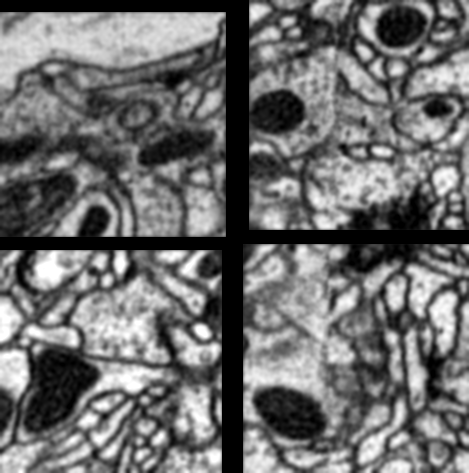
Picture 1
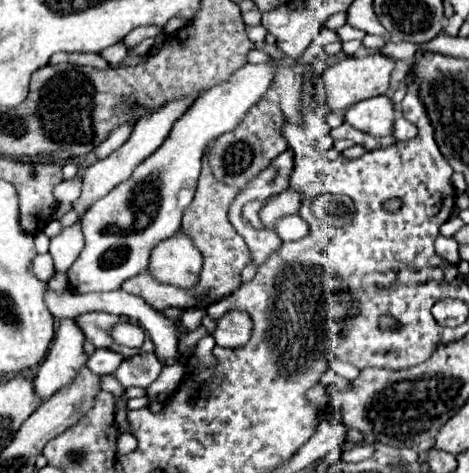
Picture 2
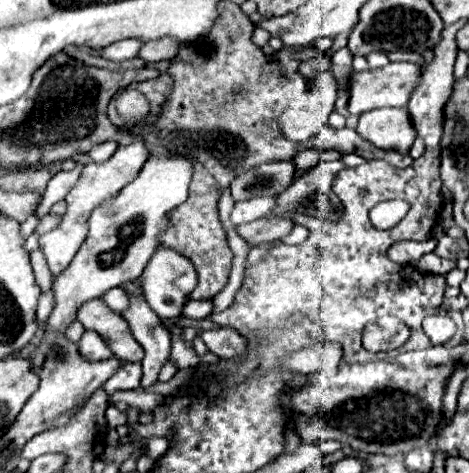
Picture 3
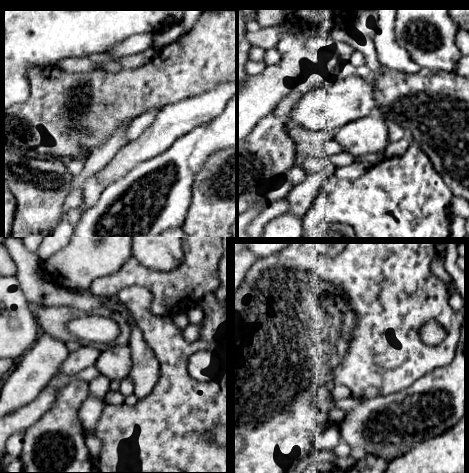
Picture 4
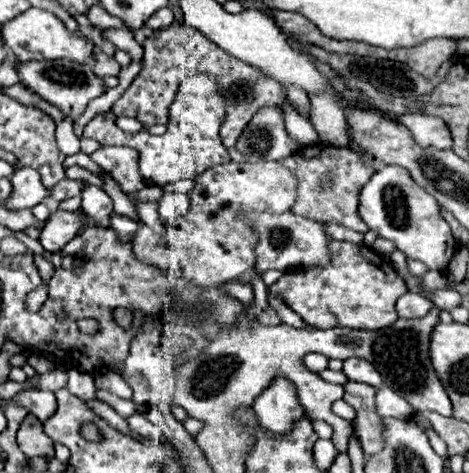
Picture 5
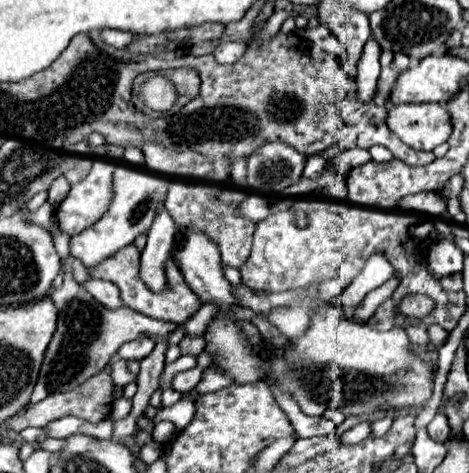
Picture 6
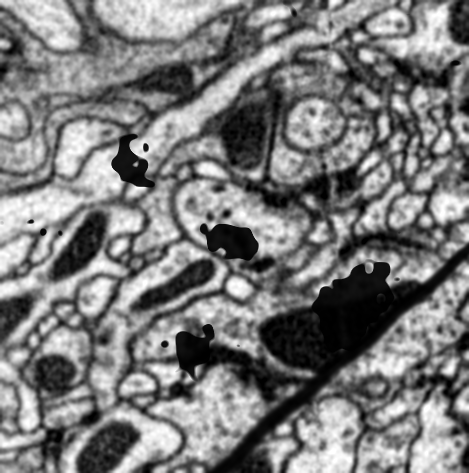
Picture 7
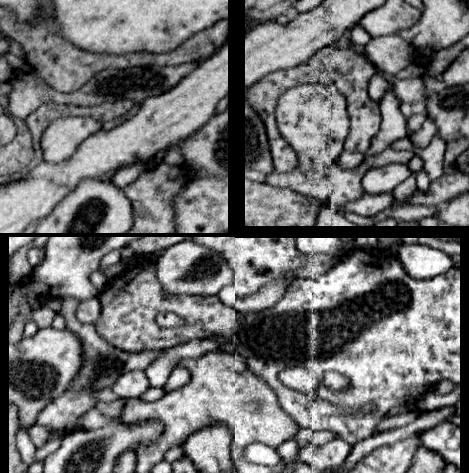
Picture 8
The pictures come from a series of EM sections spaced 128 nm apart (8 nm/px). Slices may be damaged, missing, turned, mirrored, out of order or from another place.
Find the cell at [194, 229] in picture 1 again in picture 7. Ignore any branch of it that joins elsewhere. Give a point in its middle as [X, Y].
[162, 230]

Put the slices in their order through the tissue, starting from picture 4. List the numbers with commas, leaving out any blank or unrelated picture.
4, 2, 3, 6, 1, 5, 8, 7

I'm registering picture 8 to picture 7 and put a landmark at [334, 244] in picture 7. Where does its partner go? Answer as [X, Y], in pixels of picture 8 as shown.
[311, 248]

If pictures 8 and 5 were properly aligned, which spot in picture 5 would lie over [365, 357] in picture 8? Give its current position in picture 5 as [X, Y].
[112, 322]

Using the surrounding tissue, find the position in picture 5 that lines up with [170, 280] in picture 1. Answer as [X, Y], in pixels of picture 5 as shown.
[309, 247]

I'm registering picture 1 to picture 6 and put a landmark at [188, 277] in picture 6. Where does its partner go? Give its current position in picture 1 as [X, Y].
[156, 329]

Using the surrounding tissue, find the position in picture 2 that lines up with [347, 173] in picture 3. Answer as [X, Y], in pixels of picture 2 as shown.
[350, 164]

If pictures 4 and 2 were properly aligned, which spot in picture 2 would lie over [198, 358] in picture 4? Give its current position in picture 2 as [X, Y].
[219, 356]

